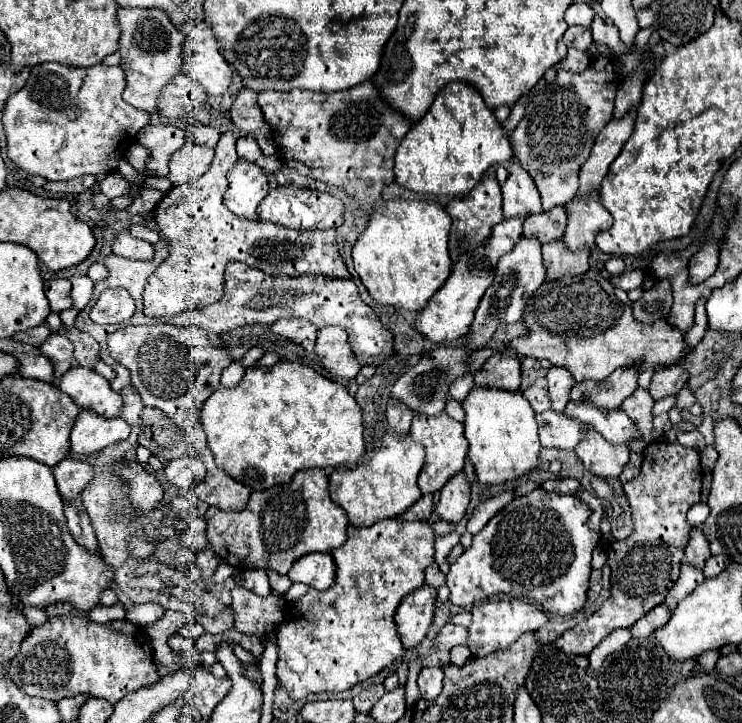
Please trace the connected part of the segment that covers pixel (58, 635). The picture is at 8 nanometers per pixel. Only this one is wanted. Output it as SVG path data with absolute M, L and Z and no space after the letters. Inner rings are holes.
M61 615L35 627L9 663L7 677L27 695L47 701L87 693L91 697L103 697L111 705L121 701L129 691L149 687L149 683L161 679L149 641L139 625L125 619L99 625L87 615Z

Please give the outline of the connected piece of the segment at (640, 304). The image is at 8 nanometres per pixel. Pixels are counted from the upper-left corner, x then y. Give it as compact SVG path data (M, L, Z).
M663 279L663 281L657 281L653 289L645 291L643 297L633 303L633 315L641 323L653 323L669 315L671 305L673 305L671 283L669 279Z

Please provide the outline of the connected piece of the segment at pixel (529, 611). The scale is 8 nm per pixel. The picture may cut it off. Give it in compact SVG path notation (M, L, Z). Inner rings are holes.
M491 599L481 605L475 605L471 609L471 623L467 627L469 631L469 651L477 657L485 657L497 649L503 649L511 643L515 643L523 633L533 633L541 629L549 619L547 615L533 603L529 601L519 601L519 599Z

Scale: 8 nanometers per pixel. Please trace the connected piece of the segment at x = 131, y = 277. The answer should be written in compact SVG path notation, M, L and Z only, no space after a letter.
M159 241L155 247L155 255L149 261L135 261L135 259L125 259L125 257L117 257L117 255L109 255L105 257L105 267L109 271L107 279L95 283L95 291L93 291L93 299L97 299L103 291L103 287L123 287L131 293L133 299L137 299L137 311L133 315L133 325L141 325L141 323L154 323L144 325L155 325L157 319L155 317L145 317L143 315L143 299L141 293L145 289L147 277L149 273L153 273L157 269L157 265L161 265L167 257L167 241Z

